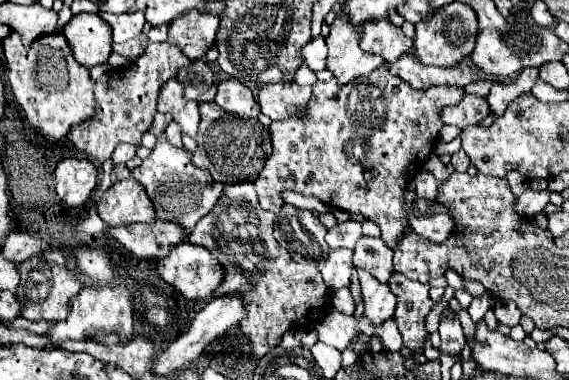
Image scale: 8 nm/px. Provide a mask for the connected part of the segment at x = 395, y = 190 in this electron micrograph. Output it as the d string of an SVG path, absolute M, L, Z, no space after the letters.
M378 67L370 75L358 77L346 83L346 87L338 87L334 79L324 83L316 81L312 87L312 97L302 115L272 123L270 127L270 143L274 151L254 181L260 205L278 213L284 205L284 189L312 195L330 207L348 213L360 213L374 221L382 231L382 241L394 249L396 239L400 239L402 229L408 225L408 215L404 209L404 187L414 179L418 171L424 169L428 155L432 155L438 143L440 129L444 127L440 119L442 109L446 105L458 103L462 95L464 91L460 87L412 89L406 81L390 75L386 67Z

